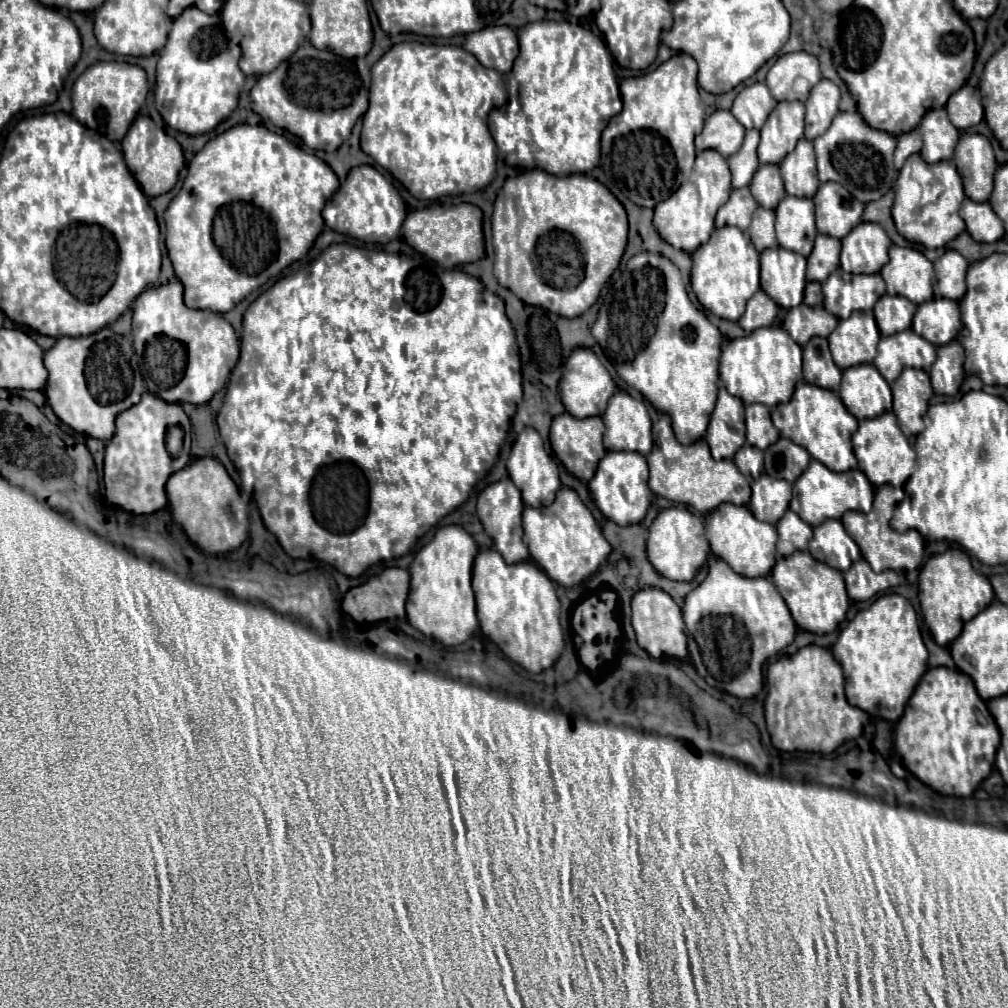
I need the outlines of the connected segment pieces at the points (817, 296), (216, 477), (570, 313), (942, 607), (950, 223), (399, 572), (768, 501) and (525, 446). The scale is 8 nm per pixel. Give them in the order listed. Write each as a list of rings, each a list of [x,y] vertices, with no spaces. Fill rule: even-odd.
[[[808,282],[804,290],[804,304],[806,306],[822,306],[822,290],[818,282]]]
[[[198,458],[190,462],[186,468],[182,468],[170,482],[166,484],[168,492],[168,502],[174,520],[184,528],[188,538],[206,554],[226,554],[236,550],[248,536],[248,514],[246,514],[246,504],[240,502],[240,494],[232,478],[228,476],[226,468],[216,460],[216,458]]]
[[[528,170],[504,182],[493,208],[492,243],[485,247],[486,256],[491,256],[493,261],[494,276],[504,288],[510,288],[522,302],[530,306],[550,310],[564,318],[576,318],[598,300],[600,288],[620,264],[626,242],[626,210],[604,184],[586,174],[554,176],[546,174],[544,170]],[[502,242],[512,242],[512,250],[506,254],[510,260],[504,264]]]
[[[956,548],[948,550],[946,554],[936,554],[924,564],[918,576],[918,588],[924,622],[940,646],[950,646],[950,642],[962,632],[964,622],[968,622],[970,618],[974,618],[974,614],[982,612],[994,602],[990,580],[978,574],[972,568],[970,558]]]
[[[912,154],[900,170],[895,184],[892,216],[898,232],[906,240],[920,242],[926,248],[942,248],[966,228],[958,214],[962,200],[962,180],[952,162],[928,164],[920,154]]]
[[[388,568],[380,576],[372,578],[368,584],[362,584],[346,592],[342,600],[342,610],[350,614],[356,622],[404,618],[408,582],[410,582],[408,570]]]
[[[762,474],[758,480],[752,482],[752,500],[748,508],[752,514],[768,524],[776,524],[778,518],[788,510],[792,498],[792,484],[782,482],[778,478],[770,478]]]
[[[526,428],[518,436],[518,440],[514,442],[512,452],[510,452],[508,460],[506,460],[506,468],[508,468],[508,474],[510,474],[512,482],[522,492],[522,500],[524,500],[526,506],[542,508],[542,506],[550,506],[550,502],[554,502],[556,488],[560,488],[558,464],[544,450],[544,442],[542,442],[540,434],[534,428]]]

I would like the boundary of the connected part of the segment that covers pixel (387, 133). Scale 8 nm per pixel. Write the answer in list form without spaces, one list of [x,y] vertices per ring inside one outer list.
[[[400,42],[371,69],[368,112],[362,120],[362,150],[386,168],[418,200],[460,196],[486,188],[496,174],[496,144],[488,130],[488,114],[506,102],[506,84],[494,68],[482,66],[455,45]]]

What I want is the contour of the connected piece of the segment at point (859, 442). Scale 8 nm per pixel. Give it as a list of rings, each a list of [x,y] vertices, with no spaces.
[[[884,412],[876,418],[870,420],[858,420],[858,430],[852,438],[852,448],[854,448],[854,458],[856,458],[856,468],[862,470],[866,478],[874,484],[892,484],[892,486],[904,486],[904,482],[910,478],[914,472],[916,464],[916,452],[908,444],[906,436],[902,434],[896,416],[892,412]]]

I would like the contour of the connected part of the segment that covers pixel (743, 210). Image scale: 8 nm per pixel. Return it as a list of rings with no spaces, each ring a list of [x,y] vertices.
[[[748,188],[732,190],[730,200],[718,210],[716,226],[720,228],[720,226],[730,224],[730,226],[736,226],[740,230],[746,230],[750,226],[750,220],[752,220],[752,214],[756,208],[758,208],[758,204],[754,202]]]

